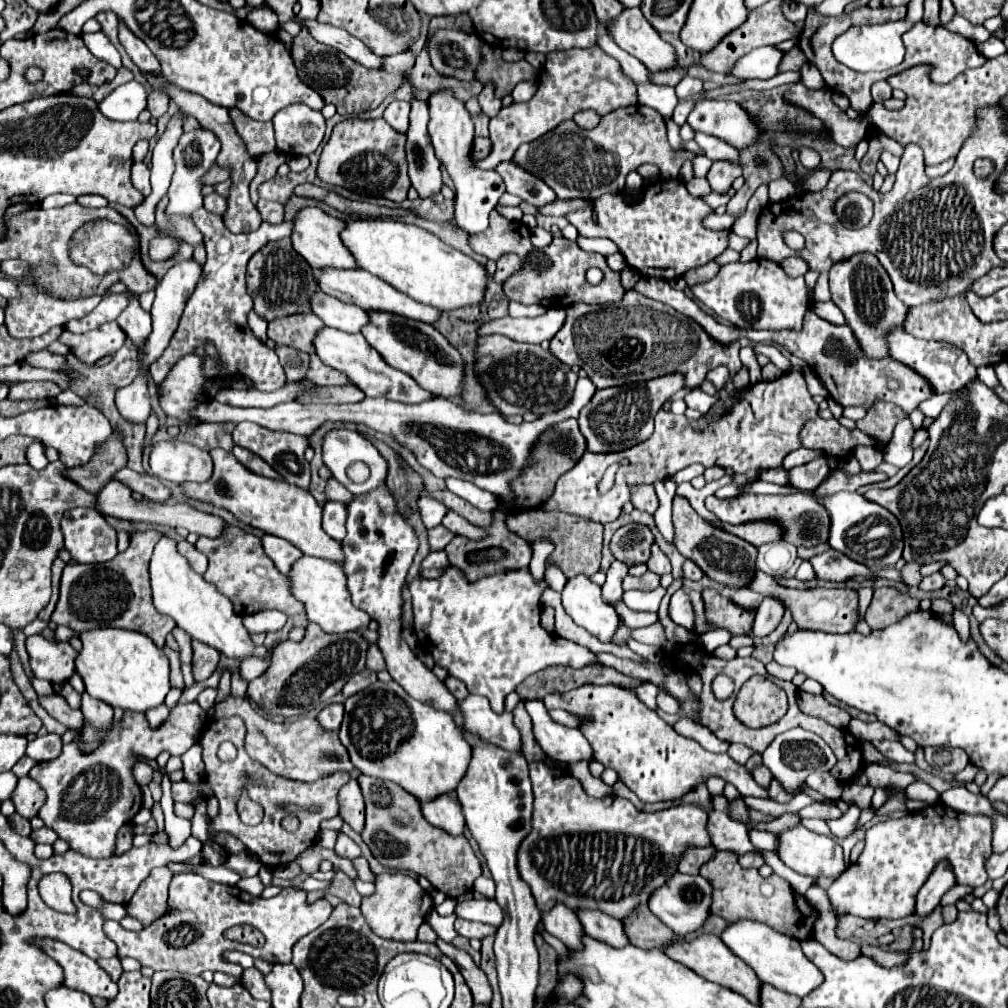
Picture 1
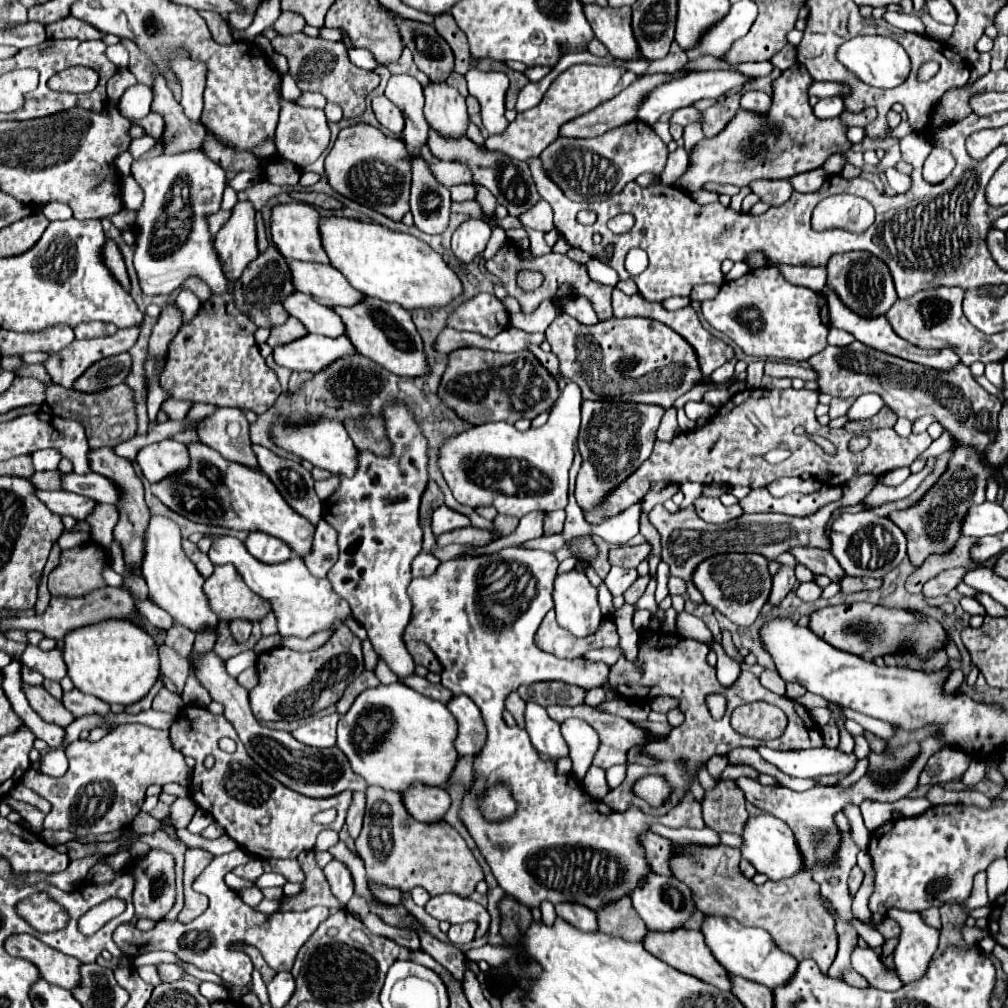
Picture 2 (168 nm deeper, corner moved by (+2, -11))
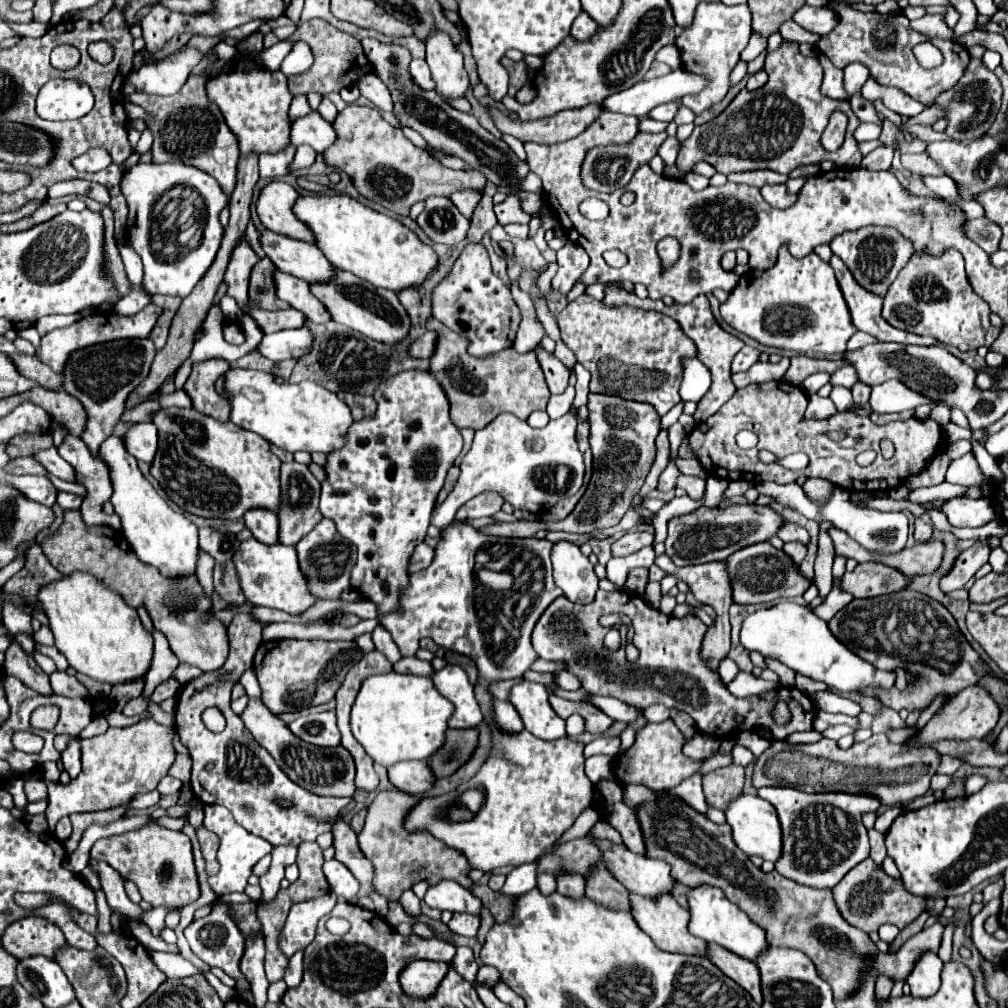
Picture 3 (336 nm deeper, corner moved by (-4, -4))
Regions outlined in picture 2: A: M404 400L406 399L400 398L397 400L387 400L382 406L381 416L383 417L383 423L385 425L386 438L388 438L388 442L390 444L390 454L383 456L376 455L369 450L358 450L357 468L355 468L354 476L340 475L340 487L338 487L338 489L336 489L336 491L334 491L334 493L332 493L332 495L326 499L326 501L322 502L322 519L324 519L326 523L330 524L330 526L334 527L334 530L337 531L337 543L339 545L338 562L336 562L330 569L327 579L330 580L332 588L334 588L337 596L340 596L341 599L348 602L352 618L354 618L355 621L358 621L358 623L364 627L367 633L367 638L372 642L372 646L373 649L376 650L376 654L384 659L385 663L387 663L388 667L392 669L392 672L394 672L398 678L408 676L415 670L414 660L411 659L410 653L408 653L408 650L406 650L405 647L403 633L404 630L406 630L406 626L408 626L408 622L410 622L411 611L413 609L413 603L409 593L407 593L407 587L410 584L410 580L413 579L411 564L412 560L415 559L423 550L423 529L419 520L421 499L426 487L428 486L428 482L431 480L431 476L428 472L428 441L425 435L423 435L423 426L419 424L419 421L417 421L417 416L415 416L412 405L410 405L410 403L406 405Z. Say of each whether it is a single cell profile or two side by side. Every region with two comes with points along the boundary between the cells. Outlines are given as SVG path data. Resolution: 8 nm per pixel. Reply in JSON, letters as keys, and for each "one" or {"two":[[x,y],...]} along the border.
{"A":"one"}

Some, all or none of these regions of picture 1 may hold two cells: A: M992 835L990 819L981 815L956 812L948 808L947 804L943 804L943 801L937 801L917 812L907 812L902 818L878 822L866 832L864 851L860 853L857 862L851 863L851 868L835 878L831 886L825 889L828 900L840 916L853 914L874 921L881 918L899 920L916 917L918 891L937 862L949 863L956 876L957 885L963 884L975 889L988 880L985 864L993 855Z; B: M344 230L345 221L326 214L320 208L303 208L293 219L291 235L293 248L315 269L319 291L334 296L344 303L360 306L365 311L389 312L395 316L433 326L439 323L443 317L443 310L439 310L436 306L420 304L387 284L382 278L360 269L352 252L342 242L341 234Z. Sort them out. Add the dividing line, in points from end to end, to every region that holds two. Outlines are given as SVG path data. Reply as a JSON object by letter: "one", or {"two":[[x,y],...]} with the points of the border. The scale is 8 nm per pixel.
{"A":"one","B":{"two":[[359,269],[324,267],[316,273]]}}

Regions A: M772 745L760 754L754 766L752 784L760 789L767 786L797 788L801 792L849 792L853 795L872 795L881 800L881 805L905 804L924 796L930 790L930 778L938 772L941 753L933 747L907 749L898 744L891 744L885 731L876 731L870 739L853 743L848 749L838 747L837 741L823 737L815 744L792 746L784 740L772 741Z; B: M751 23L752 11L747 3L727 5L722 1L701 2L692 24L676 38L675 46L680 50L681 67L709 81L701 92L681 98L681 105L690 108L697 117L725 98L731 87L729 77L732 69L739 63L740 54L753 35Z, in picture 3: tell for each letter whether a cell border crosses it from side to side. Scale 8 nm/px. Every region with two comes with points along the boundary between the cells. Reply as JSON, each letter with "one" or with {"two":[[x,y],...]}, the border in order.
{"A":"one","B":"one"}

